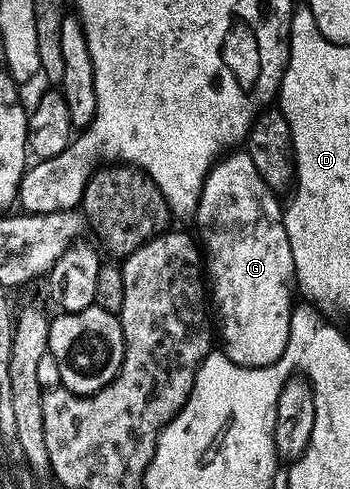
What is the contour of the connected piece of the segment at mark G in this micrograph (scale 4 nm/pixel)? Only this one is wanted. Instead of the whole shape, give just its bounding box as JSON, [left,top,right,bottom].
[195,151,295,369]

